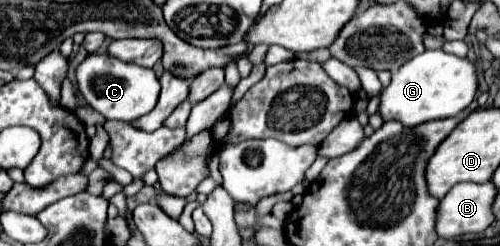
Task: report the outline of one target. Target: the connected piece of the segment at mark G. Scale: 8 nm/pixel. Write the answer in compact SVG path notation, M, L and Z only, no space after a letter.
M425 50L411 58L395 74L387 88L383 88L379 112L383 120L399 120L405 126L417 126L429 120L451 118L463 112L479 90L477 66L469 58L457 58L443 50Z

